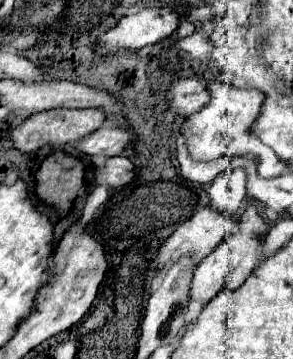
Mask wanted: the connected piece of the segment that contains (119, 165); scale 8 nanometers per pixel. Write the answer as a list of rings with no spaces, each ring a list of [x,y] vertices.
[[[111,157],[107,159],[105,167],[99,167],[95,171],[95,183],[97,185],[111,185],[111,187],[123,187],[131,183],[135,177],[135,165],[129,157]]]

